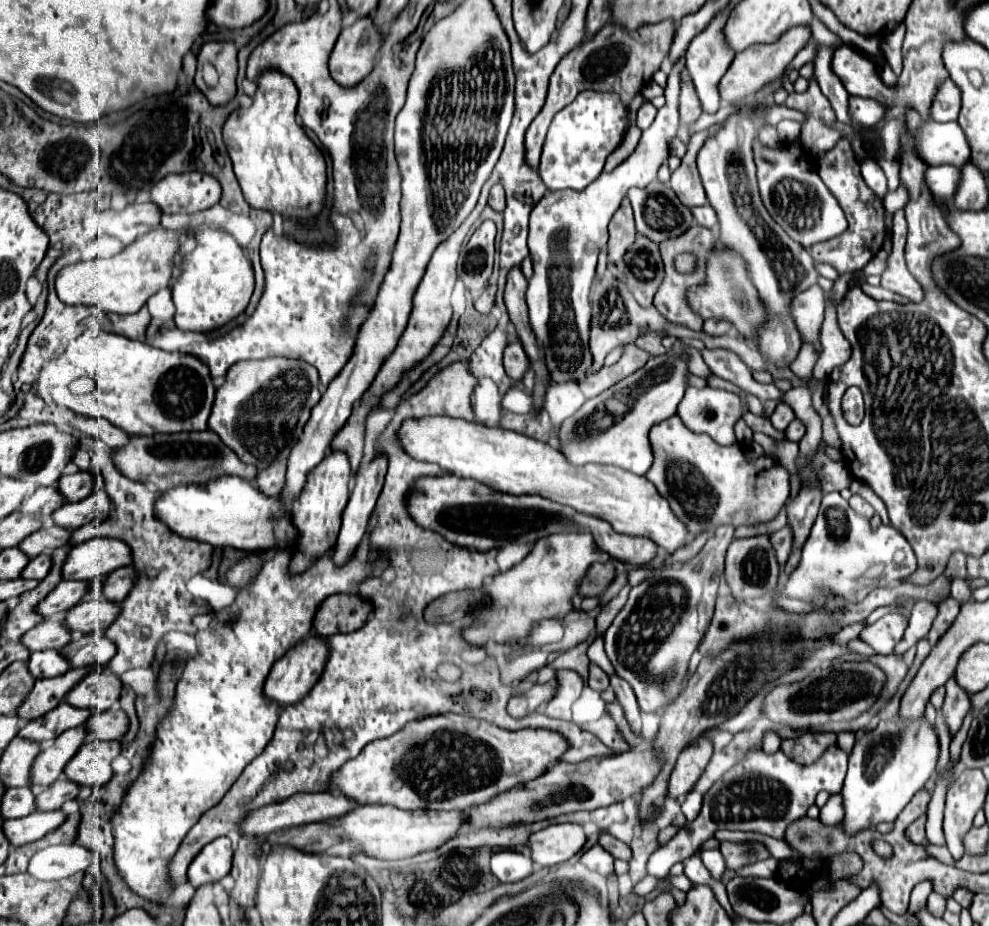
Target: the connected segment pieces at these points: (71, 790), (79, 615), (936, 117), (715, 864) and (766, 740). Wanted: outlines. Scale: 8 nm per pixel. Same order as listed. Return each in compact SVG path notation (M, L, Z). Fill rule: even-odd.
M61 777L53 783L53 787L41 795L35 797L35 803L37 803L37 809L39 811L53 811L53 809L61 809L61 805L69 799L77 799L81 791L81 785Z
M105 597L81 601L75 605L67 617L65 623L71 627L71 631L79 633L93 633L93 631L105 631L121 613L119 603L109 601Z
M947 79L935 97L931 109L933 121L955 121L959 109L961 109L961 91L951 79Z
M719 849L701 851L701 859L703 859L703 865L707 865L707 869L711 871L713 877L721 877L723 875L725 861L723 861L723 855L719 853Z
M767 731L767 733L763 735L763 749L765 749L767 753L775 753L775 751L779 749L779 745L781 745L781 737L779 737L775 731Z

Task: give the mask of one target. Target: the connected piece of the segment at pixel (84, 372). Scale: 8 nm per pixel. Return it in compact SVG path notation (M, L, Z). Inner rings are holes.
M89 327L67 345L63 355L41 369L39 395L45 401L69 407L77 415L107 419L129 435L155 435L205 431L215 387L205 363L193 355L169 353L143 341ZM79 377L91 377L95 381L95 391L87 395L69 393L67 385Z

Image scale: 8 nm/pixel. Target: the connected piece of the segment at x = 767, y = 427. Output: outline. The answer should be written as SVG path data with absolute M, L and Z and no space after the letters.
M749 411L743 415L743 419L745 419L745 423L747 423L753 431L763 431L763 433L767 433L767 435L775 437L775 439L785 439L785 437L783 437L783 433L773 431L773 427L771 427L769 419L761 419L761 417L757 417L757 415L749 413Z

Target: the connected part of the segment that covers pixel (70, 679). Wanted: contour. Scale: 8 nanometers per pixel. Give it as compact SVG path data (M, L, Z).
M91 667L81 669L69 669L65 675L51 677L51 679L37 679L33 691L25 699L25 703L19 707L19 717L25 717L27 721L33 721L51 709L55 709L67 693L87 675L91 673Z

